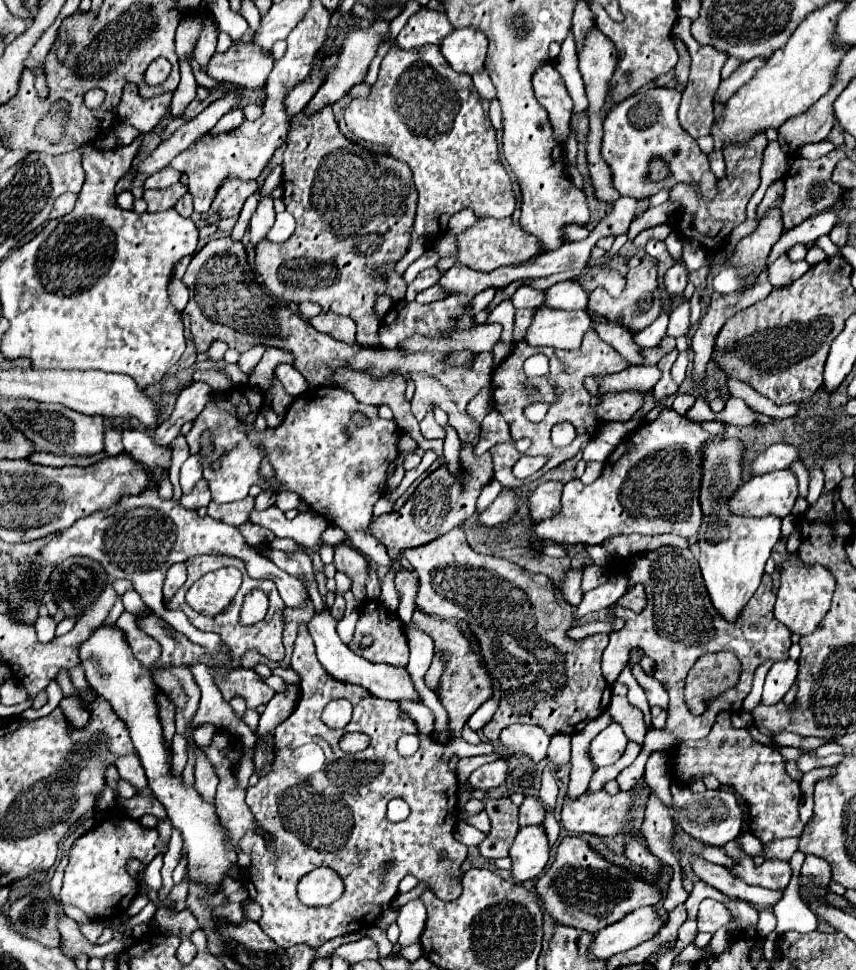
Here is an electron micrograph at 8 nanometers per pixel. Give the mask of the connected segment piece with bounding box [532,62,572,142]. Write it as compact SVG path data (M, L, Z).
M546 62L542 64L542 68L538 68L538 72L534 72L532 84L534 84L534 94L538 102L546 108L550 116L550 122L556 132L554 136L560 142L566 140L570 132L568 126L570 126L570 116L572 116L572 100L562 76L550 62Z

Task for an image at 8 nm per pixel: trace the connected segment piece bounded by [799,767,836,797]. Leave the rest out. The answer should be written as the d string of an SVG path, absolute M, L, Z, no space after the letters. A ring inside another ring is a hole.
M821 767L812 769L810 772L805 773L799 781L800 789L805 797L813 796L814 787L818 780L832 776L836 772L834 767Z

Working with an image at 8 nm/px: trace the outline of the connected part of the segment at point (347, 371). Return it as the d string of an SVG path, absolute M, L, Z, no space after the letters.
M338 368L331 377L332 385L352 392L358 402L364 404L388 404L398 420L398 426L410 434L414 440L422 440L418 420L410 412L410 402L404 400L406 382L398 376L388 376L384 380L376 380L366 376L364 372L352 368Z

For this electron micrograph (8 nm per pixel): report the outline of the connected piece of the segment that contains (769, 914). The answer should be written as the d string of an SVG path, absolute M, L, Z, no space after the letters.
M760 910L760 920L758 920L758 926L756 926L758 936L766 938L768 934L774 932L774 928L776 928L776 916L774 916L774 912L772 910Z

